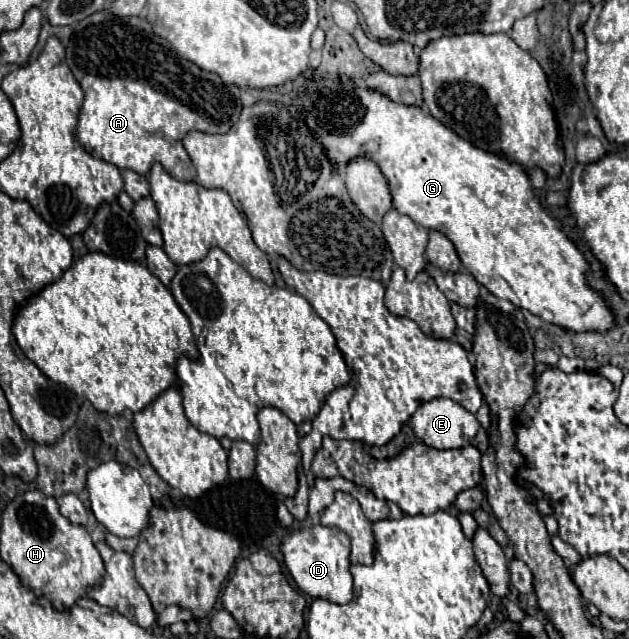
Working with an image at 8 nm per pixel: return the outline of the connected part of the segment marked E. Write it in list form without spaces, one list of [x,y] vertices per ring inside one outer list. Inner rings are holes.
[[[438,397],[438,399],[422,403],[412,415],[409,424],[416,437],[434,449],[460,449],[466,445],[474,445],[480,453],[488,449],[488,435],[478,423],[478,419],[452,399]]]

